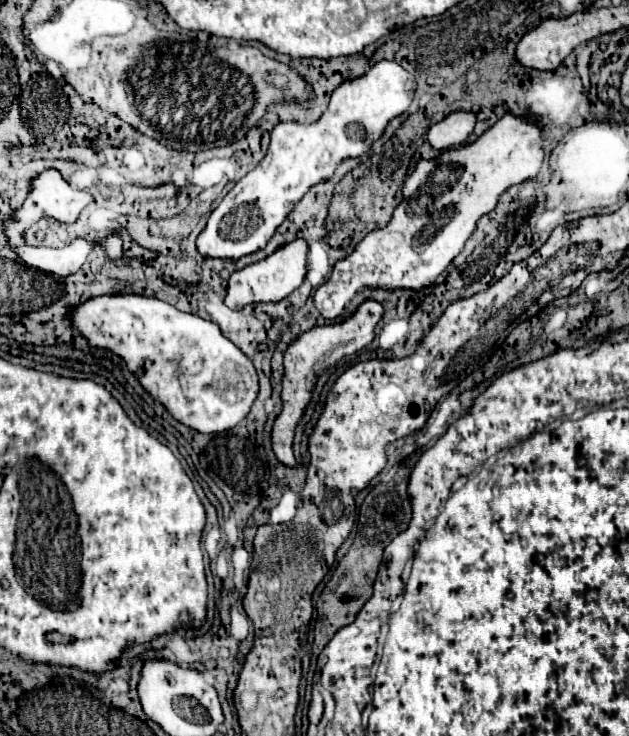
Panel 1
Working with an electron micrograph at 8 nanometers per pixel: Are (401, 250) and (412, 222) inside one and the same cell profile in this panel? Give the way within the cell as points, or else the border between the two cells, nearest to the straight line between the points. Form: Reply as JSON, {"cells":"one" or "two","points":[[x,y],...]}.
{"cells":"one","points":[[407,236]]}

